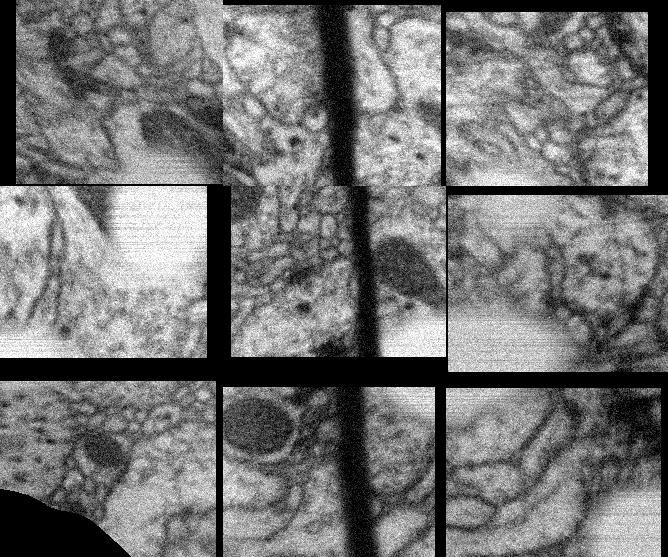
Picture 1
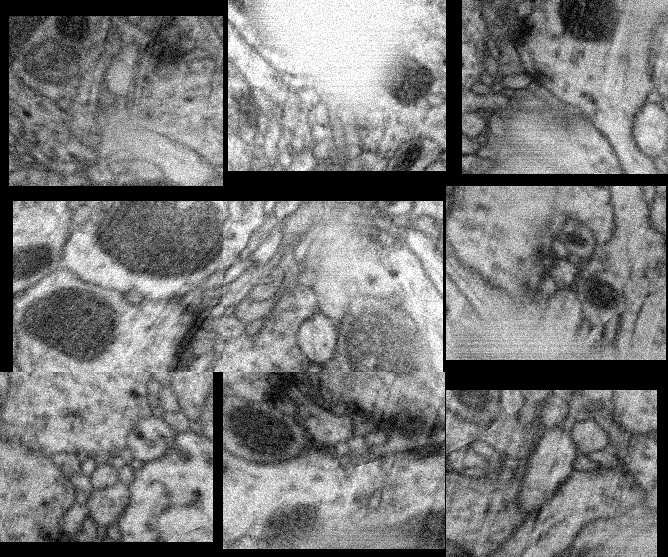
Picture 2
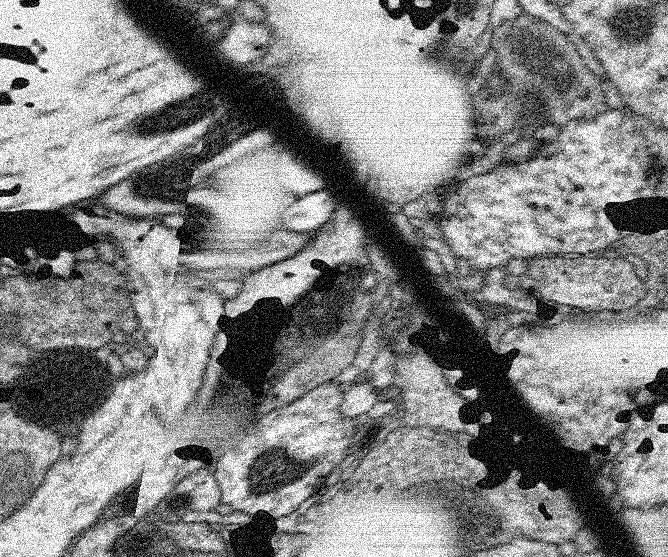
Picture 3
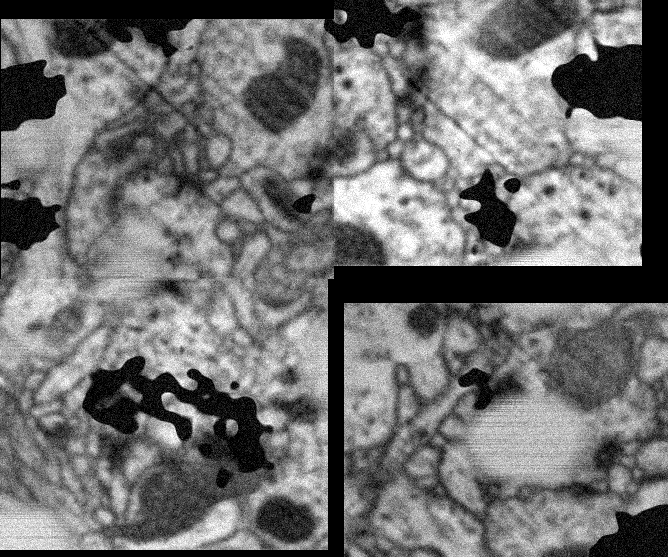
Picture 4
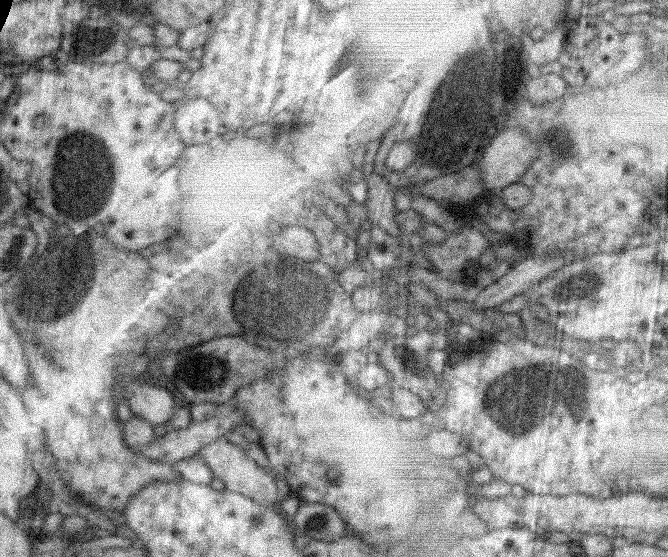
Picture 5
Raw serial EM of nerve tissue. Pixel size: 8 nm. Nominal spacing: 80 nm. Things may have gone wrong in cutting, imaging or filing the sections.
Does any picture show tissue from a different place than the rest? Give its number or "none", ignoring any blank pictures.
3

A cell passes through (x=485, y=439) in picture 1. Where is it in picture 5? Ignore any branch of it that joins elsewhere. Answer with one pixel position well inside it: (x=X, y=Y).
(x=240, y=474)

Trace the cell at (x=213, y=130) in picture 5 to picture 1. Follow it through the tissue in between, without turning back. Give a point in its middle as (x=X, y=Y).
(x=168, y=416)

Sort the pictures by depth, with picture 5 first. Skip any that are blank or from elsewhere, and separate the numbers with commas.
5, 4, 2, 1

